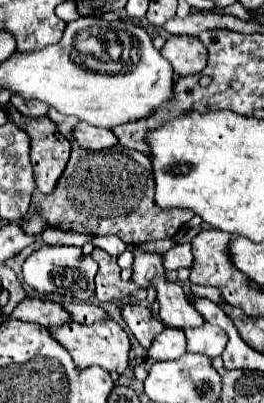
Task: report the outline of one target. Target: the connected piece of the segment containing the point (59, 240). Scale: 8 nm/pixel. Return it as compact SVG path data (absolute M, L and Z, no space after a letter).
M48 227L42 233L42 241L46 245L76 245L82 247L86 243L92 243L94 235L86 235L86 233L78 233L78 231L60 231L54 227Z

